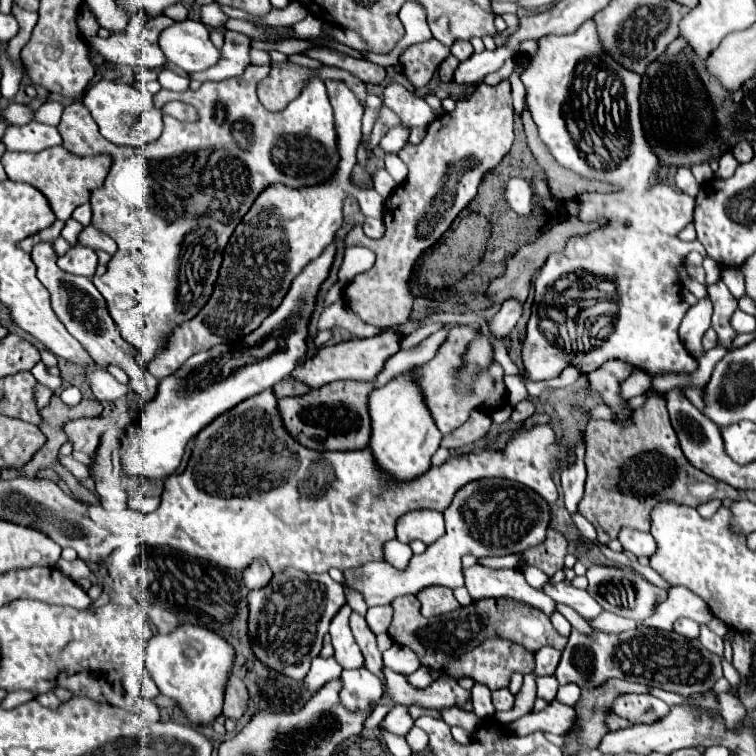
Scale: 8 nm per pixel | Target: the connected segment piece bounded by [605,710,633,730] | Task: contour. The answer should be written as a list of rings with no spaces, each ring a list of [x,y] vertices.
[[[607,710],[605,722],[607,722],[607,728],[609,728],[609,730],[621,730],[621,728],[633,726],[633,724],[629,724],[629,720],[621,720],[621,716],[617,716],[613,710]]]

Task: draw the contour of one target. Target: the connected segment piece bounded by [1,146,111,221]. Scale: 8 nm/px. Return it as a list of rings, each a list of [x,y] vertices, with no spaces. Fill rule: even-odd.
[[[63,146],[47,148],[43,152],[5,152],[1,158],[1,164],[7,172],[7,176],[15,182],[25,182],[33,188],[37,188],[49,202],[53,214],[59,220],[66,221],[71,218],[73,210],[85,202],[89,202],[89,192],[103,184],[103,178],[107,176],[107,170],[111,166],[109,156],[91,156],[91,158],[79,158],[69,152],[65,152]]]

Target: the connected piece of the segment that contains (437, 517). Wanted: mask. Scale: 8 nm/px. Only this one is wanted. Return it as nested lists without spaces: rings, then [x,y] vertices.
[[[433,510],[423,512],[407,512],[397,520],[397,540],[409,544],[413,540],[421,540],[427,546],[437,542],[445,534],[443,514]]]

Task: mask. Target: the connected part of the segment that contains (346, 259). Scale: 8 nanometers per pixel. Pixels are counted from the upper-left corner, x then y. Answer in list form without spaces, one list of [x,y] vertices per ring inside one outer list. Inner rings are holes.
[[[358,246],[347,248],[338,271],[339,281],[351,281],[357,274],[369,270],[375,259],[375,253],[368,248]]]

